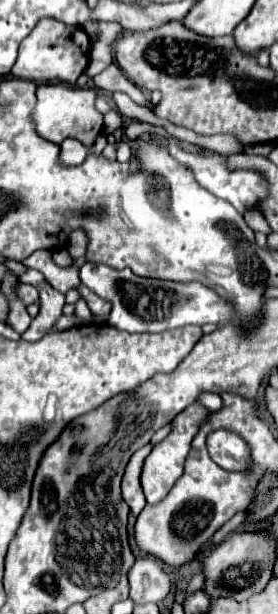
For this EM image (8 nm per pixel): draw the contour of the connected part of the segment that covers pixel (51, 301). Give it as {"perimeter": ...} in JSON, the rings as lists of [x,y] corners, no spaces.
{"perimeter":[[[28,270],[26,274],[20,276],[22,282],[36,286],[40,294],[40,314],[32,320],[30,328],[22,334],[24,340],[40,340],[48,330],[54,330],[54,322],[62,316],[62,306],[64,306],[64,294],[54,290],[46,278],[38,270]]]}

